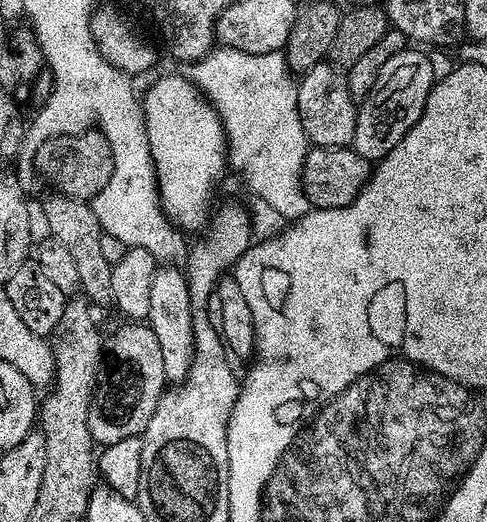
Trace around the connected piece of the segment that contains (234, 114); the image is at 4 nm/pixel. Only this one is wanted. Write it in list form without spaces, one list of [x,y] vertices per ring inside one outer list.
[[[219,46],[185,70],[196,90],[211,103],[223,125],[225,158],[254,197],[265,200],[284,220],[304,218],[312,209],[301,184],[309,143],[297,108],[299,91],[283,52],[241,52]]]

